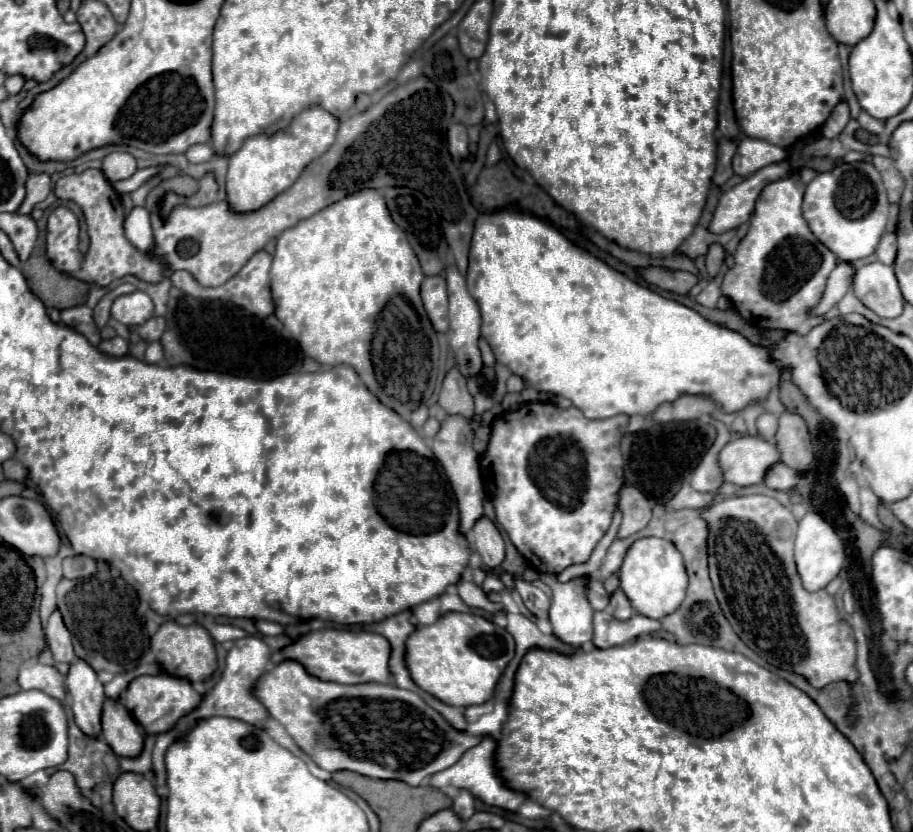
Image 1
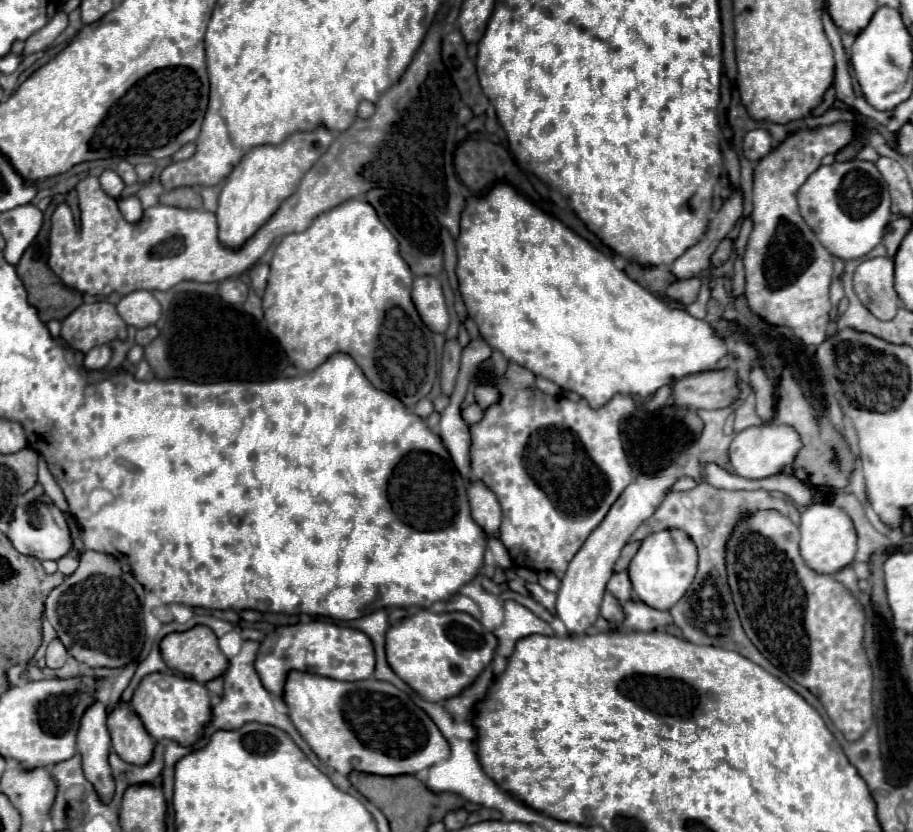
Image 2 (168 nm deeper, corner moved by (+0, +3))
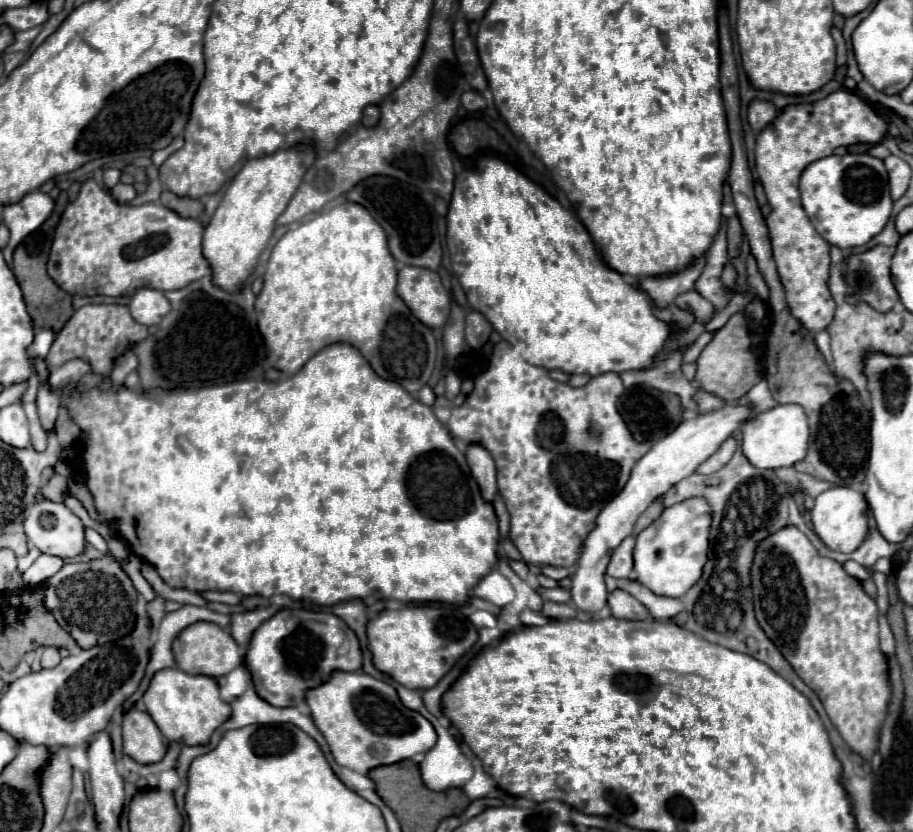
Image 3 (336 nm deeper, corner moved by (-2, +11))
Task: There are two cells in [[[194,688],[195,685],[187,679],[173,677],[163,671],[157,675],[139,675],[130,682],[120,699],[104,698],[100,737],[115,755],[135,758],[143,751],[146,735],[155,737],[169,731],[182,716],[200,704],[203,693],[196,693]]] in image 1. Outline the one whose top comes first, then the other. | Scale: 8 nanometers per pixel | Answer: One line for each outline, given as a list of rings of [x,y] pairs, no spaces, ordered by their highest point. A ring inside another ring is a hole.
[[[161,671],[157,675],[139,675],[134,678],[123,691],[120,700],[128,708],[129,714],[143,727],[145,734],[155,737],[169,731],[182,716],[192,712],[200,704],[203,693],[196,693],[194,688],[195,685],[190,684],[187,679],[173,677]]]
[[[104,698],[100,737],[115,755],[135,758],[143,751],[146,734],[120,699]]]

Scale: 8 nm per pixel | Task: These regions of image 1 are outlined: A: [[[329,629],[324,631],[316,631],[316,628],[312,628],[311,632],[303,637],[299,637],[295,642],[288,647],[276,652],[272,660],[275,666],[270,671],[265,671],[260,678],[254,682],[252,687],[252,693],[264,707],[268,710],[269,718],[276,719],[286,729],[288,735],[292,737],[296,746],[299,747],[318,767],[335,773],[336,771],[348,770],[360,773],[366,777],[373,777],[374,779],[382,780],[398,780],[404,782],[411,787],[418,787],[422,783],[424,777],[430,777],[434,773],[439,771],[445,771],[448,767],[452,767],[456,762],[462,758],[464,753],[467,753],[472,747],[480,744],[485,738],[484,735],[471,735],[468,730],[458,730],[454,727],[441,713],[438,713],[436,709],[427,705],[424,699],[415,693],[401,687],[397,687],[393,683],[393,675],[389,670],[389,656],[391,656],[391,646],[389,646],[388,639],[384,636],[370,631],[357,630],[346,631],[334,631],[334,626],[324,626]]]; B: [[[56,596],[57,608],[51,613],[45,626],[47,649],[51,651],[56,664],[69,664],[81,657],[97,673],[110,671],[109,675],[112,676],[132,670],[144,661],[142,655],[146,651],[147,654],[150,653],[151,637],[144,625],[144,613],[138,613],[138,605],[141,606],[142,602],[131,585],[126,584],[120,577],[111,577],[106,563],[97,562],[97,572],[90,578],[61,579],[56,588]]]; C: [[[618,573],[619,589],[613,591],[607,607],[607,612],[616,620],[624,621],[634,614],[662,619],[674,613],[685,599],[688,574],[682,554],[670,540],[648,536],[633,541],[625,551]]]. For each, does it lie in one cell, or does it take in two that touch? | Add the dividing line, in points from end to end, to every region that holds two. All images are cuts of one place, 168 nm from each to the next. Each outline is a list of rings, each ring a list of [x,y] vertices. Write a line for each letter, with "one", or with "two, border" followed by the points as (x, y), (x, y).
A: two, border (275, 664), (292, 658), (311, 674), (323, 680), (344, 684), (392, 682)
B: two, border (57, 608), (64, 625), (71, 635), (73, 651), (77, 656)
C: two, border (619, 587), (628, 600), (635, 613)

